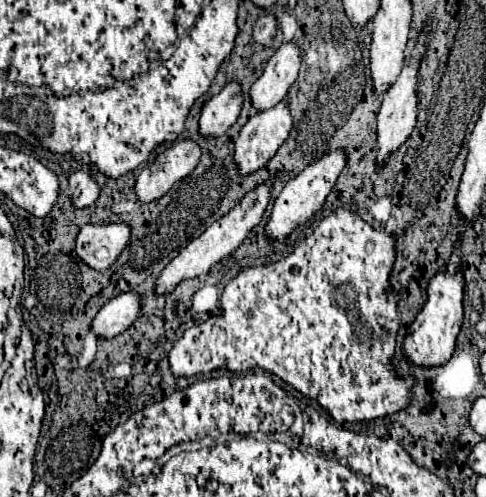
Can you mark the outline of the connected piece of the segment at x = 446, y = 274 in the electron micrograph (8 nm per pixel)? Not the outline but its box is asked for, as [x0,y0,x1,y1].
[402,266,464,368]

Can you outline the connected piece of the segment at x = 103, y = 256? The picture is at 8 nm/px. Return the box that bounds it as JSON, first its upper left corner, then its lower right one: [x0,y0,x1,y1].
[74,222,130,270]

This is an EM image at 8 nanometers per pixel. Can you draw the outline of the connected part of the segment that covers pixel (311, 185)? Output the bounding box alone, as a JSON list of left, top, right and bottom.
[264,150,346,242]

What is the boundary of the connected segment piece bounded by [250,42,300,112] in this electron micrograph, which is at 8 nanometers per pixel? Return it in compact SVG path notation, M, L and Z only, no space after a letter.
M294 42L282 44L278 52L268 60L264 74L250 88L252 106L262 112L274 108L284 100L290 86L298 78L300 68L300 50Z

